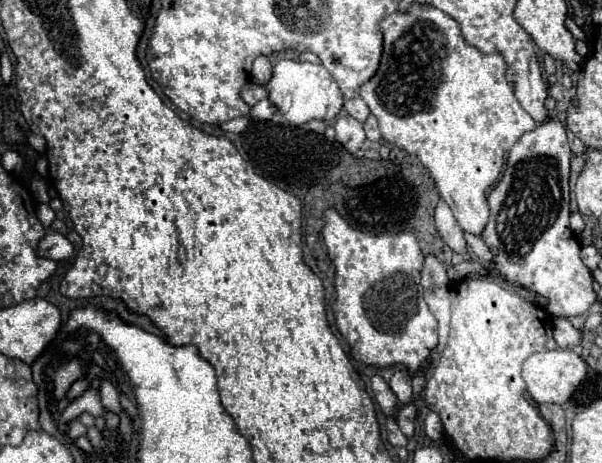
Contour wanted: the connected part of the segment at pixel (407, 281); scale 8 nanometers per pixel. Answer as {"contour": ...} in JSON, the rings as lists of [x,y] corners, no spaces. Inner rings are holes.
{"contour":[[[334,209],[326,211],[322,237],[336,267],[336,327],[350,343],[352,355],[366,365],[400,363],[414,375],[438,343],[438,323],[420,287],[424,255],[418,239],[406,231],[370,235],[352,229]]]}

